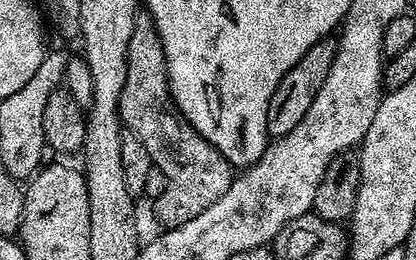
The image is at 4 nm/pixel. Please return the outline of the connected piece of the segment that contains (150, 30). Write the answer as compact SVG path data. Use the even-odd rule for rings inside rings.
M138 21L137 27L131 32L131 44L127 48L127 80L119 96L117 113L121 116L122 127L128 133L139 136L139 140L143 140L143 148L147 148L153 165L157 166L165 177L163 192L155 199L157 218L162 222L160 224L162 227L172 228L183 224L188 218L199 216L199 212L215 204L215 200L219 200L219 196L223 196L223 192L231 188L235 168L210 142L203 140L199 132L195 132L192 124L182 116L177 105L173 103L169 92L169 61L165 58L163 44L152 21Z

